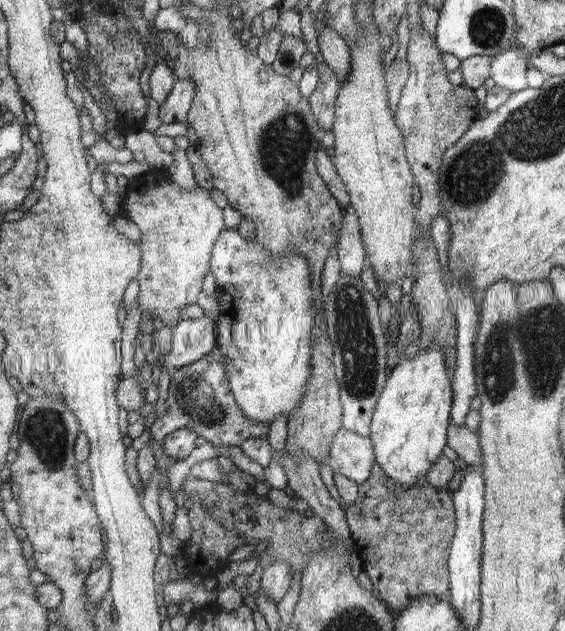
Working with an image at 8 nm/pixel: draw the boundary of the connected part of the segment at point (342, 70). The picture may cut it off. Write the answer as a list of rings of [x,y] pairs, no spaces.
[[[325,20],[323,29],[317,31],[319,53],[322,53],[324,62],[337,73],[340,85],[347,81],[351,71],[350,48],[345,39],[327,25]]]

